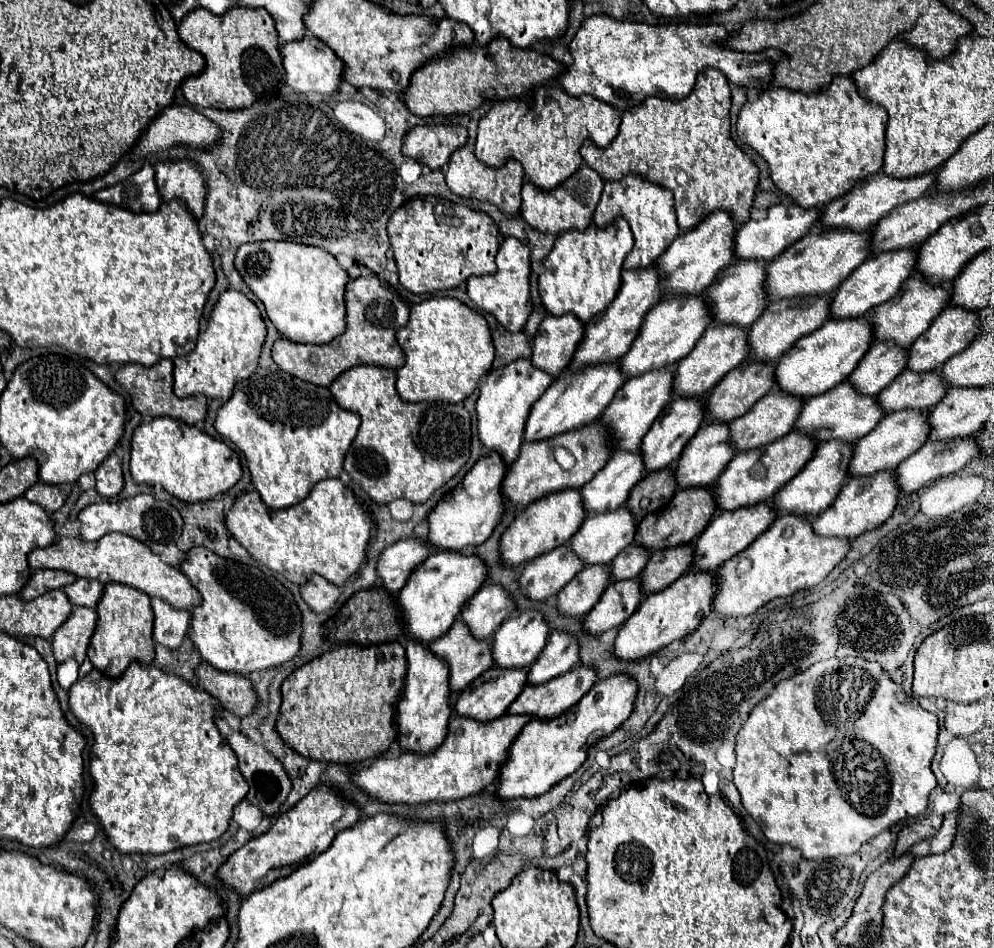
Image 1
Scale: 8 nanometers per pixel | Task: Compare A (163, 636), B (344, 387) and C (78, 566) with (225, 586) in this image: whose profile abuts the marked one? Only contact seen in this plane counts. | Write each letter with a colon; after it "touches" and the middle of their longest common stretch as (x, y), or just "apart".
A: touches (190, 622)
B: apart
C: touches (193, 586)

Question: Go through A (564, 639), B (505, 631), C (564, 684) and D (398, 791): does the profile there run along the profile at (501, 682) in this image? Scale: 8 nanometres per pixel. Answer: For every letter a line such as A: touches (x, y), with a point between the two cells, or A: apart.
A: touches (527, 675)
B: touches (509, 667)
C: touches (516, 698)
D: touches (478, 719)

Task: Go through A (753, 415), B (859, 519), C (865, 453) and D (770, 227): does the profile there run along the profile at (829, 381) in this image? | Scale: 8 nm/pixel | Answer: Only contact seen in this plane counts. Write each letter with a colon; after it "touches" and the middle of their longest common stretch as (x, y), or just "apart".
A: touches (789, 393)
B: apart
C: apart
D: apart

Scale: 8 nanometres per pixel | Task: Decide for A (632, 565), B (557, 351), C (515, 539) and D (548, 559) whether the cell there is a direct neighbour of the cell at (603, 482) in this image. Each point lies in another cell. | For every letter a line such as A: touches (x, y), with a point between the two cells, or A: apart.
A: apart
B: apart
C: touches (582, 501)
D: apart

